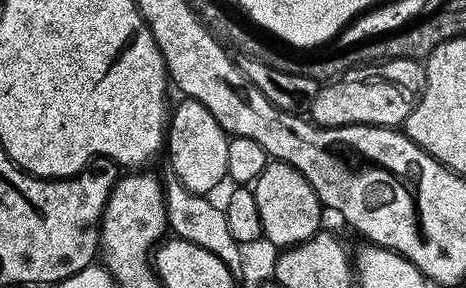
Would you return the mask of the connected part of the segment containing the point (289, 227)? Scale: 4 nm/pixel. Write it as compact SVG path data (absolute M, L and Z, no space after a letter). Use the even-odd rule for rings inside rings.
M269 162L266 171L256 181L254 192L261 215L263 236L266 241L278 246L278 249L302 245L321 232L323 205L309 181L296 168L280 162Z

